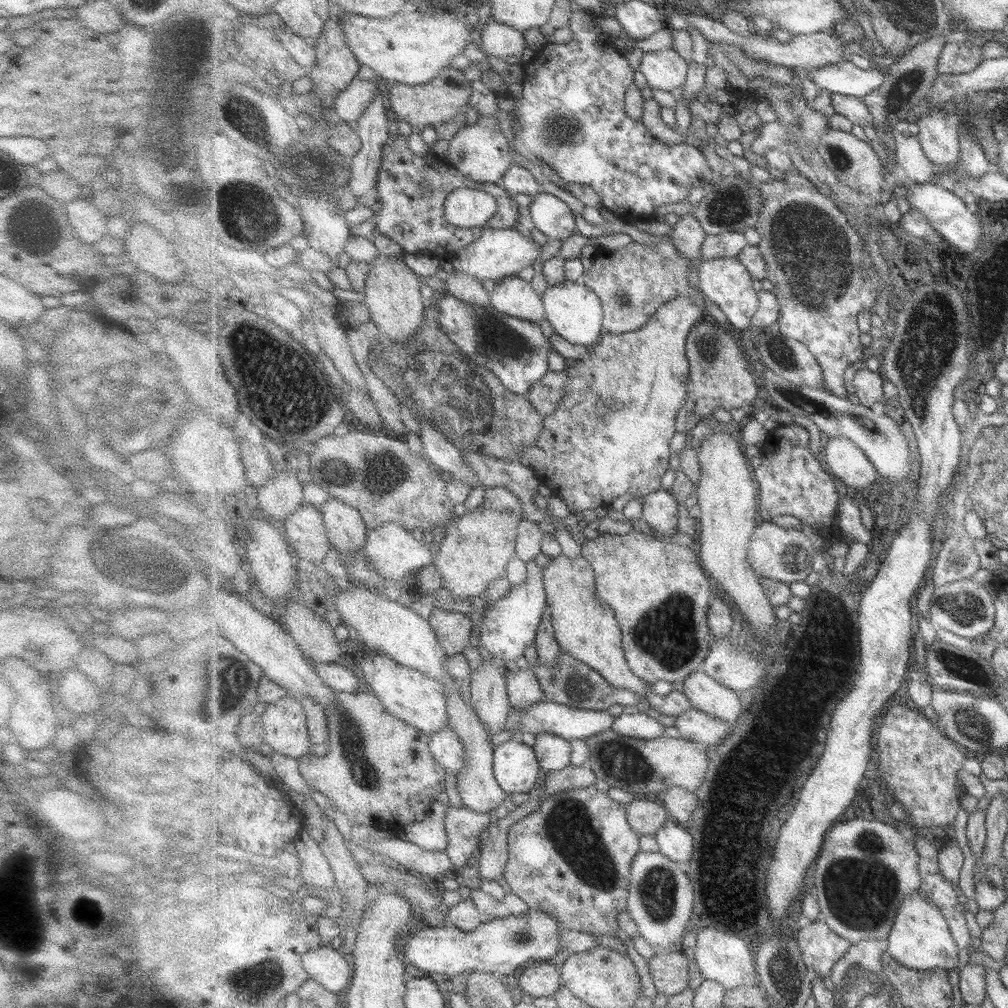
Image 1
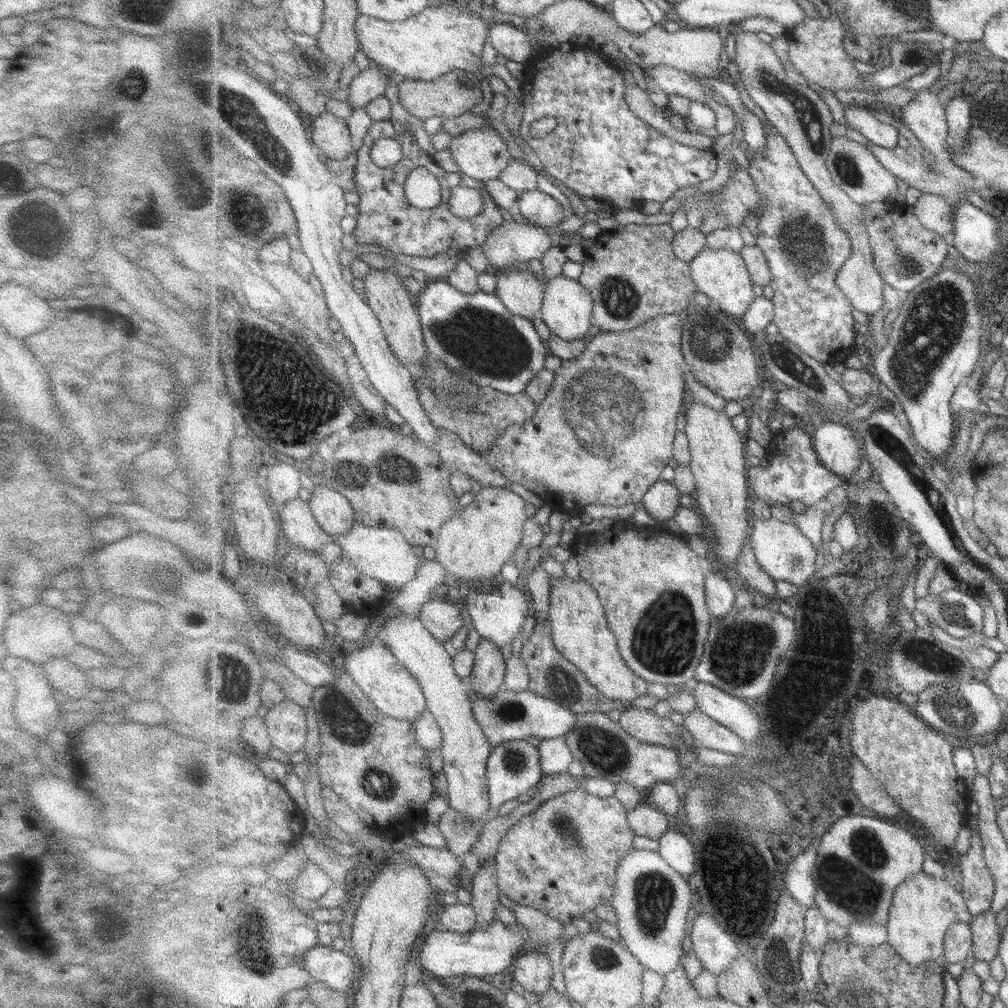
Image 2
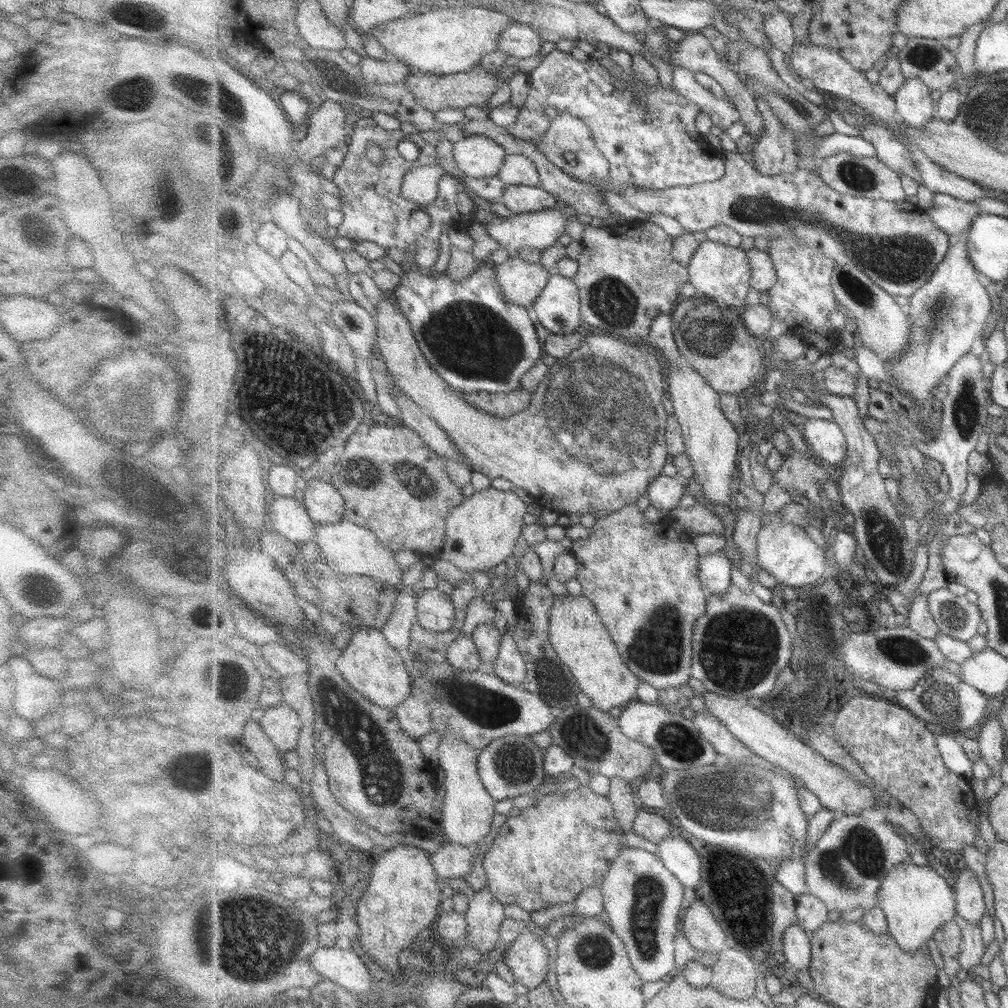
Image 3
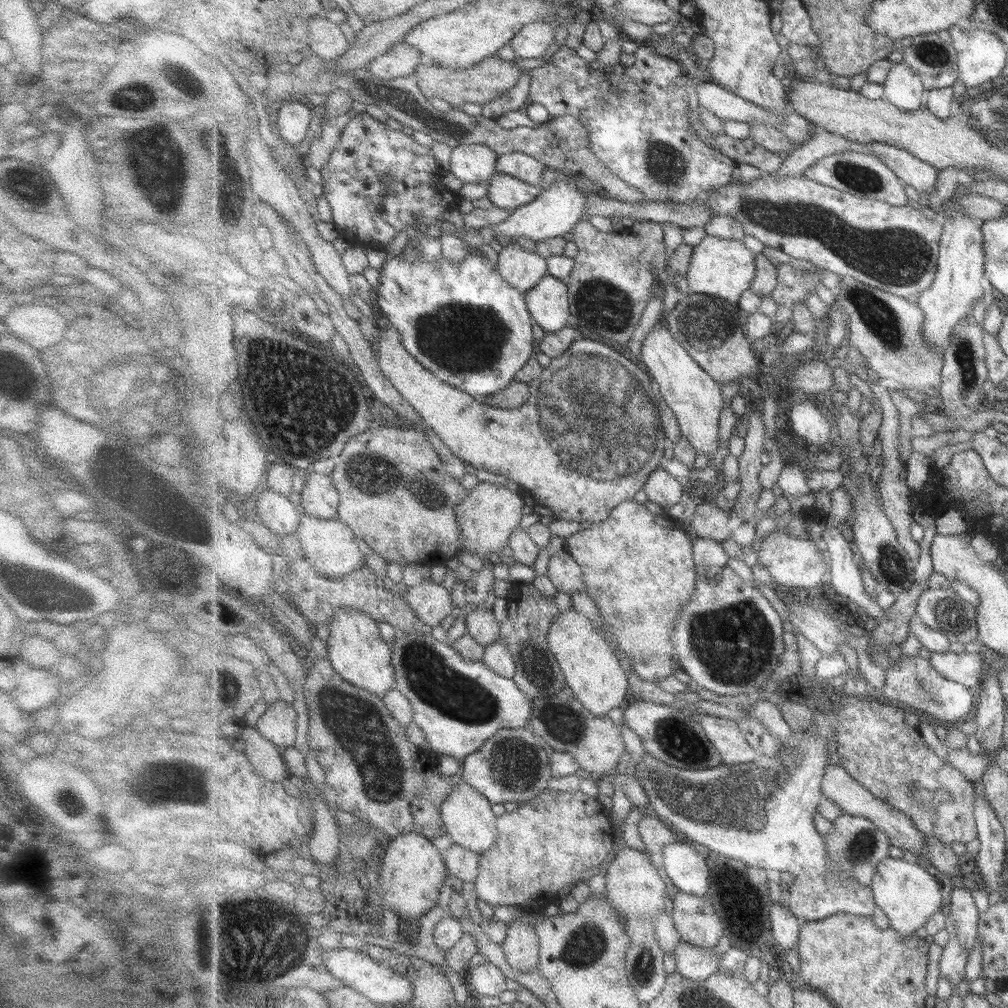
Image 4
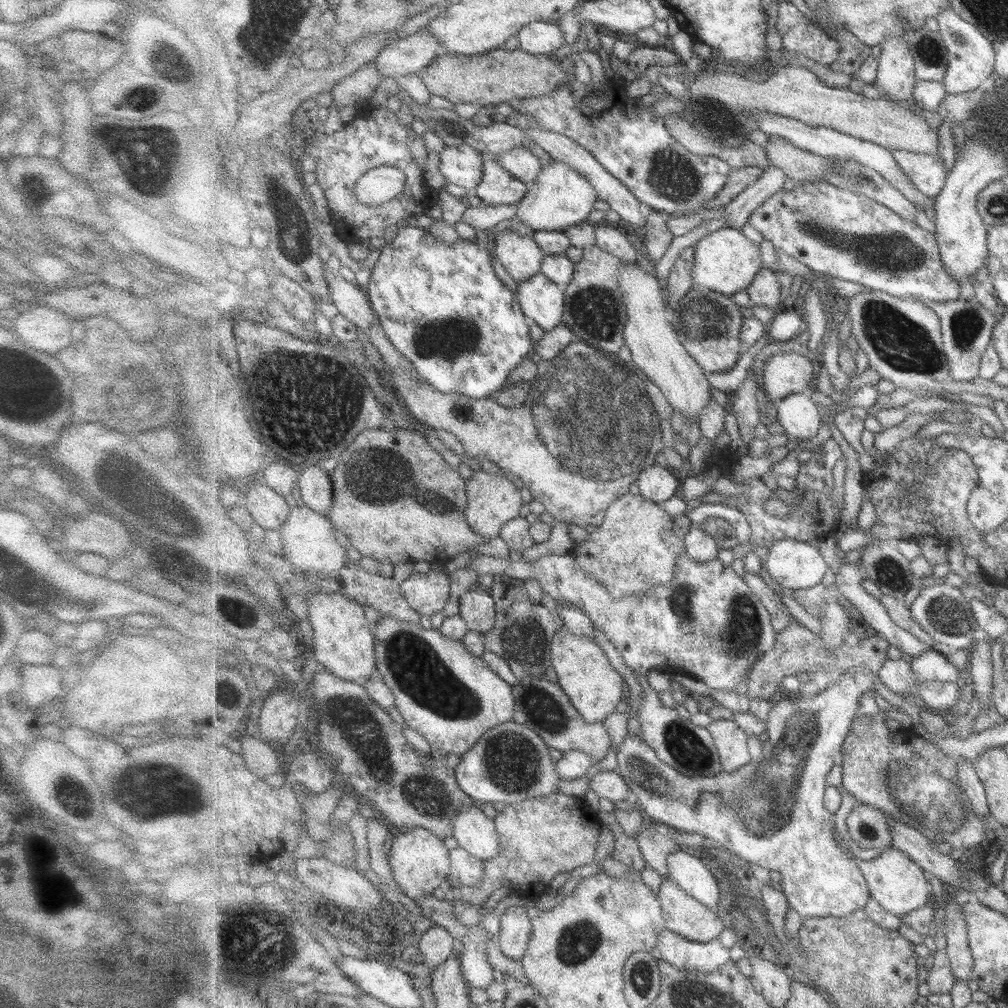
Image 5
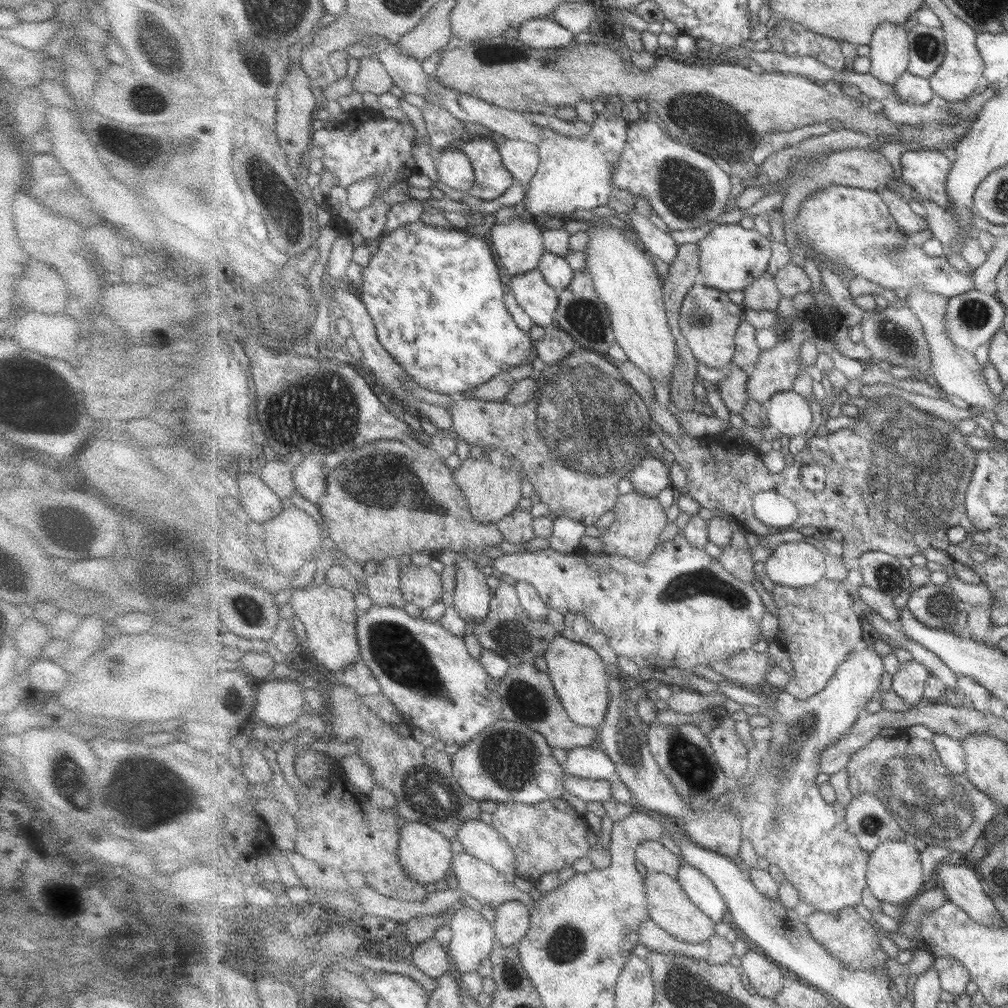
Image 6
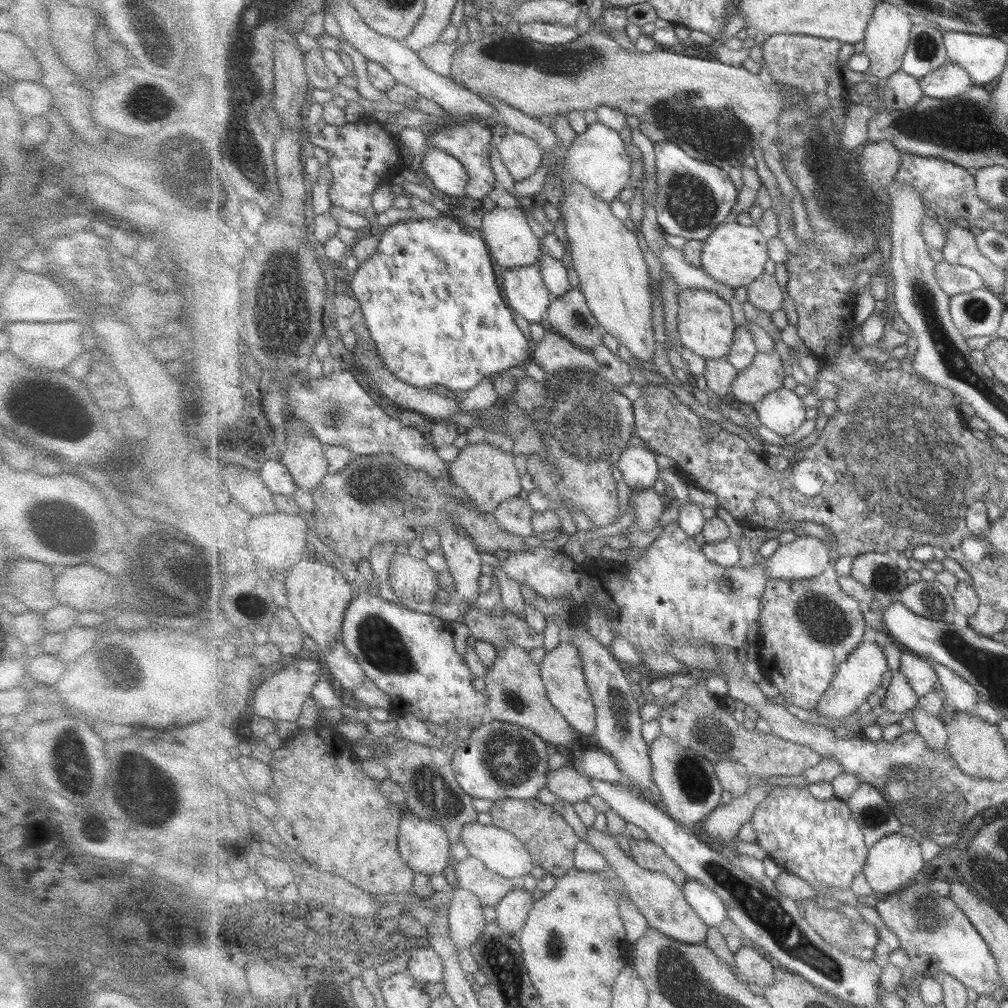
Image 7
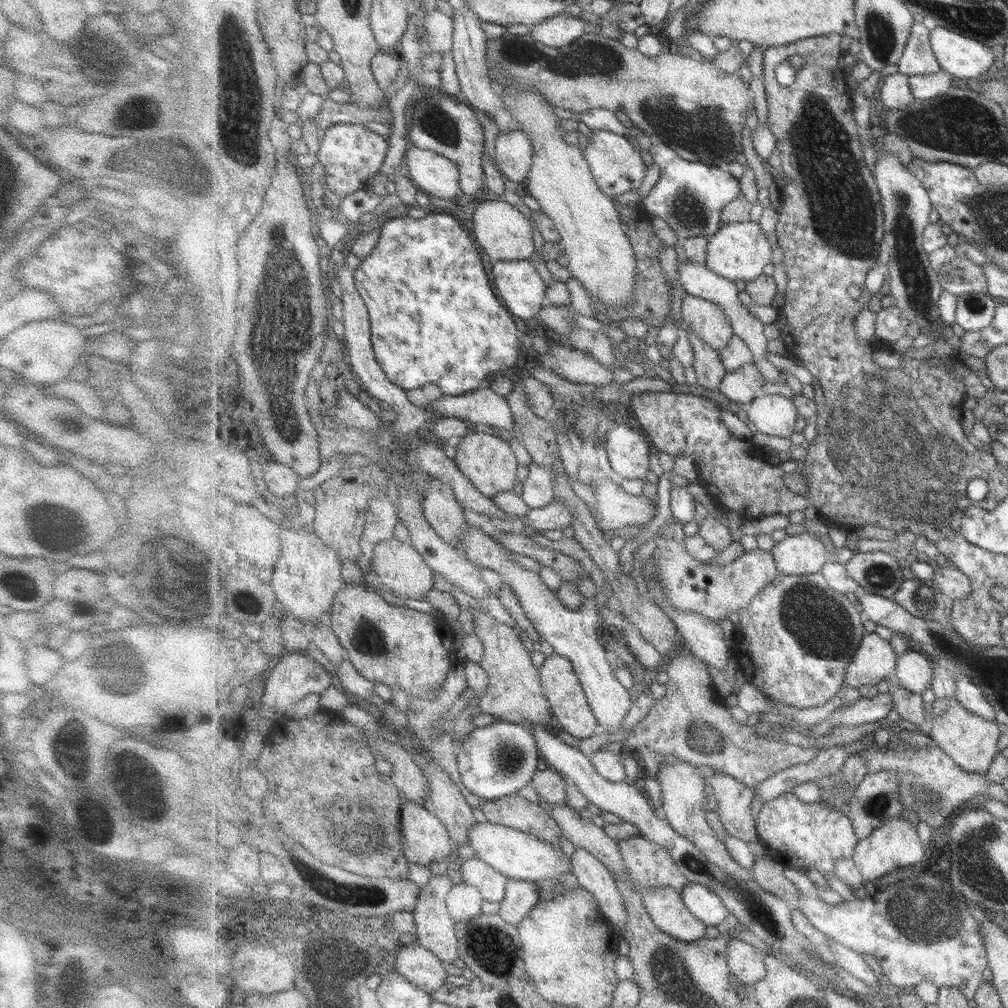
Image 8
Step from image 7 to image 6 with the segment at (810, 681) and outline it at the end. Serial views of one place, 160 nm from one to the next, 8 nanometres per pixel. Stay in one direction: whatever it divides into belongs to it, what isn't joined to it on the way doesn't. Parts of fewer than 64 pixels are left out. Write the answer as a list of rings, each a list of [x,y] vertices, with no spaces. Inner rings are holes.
[[[823,578],[814,586],[791,588],[773,584],[771,594],[778,606],[779,628],[788,640],[785,652],[791,659],[794,676],[783,688],[798,699],[808,699],[827,688],[841,666],[854,652],[855,644],[863,640],[863,616],[851,606],[852,588],[846,582]]]

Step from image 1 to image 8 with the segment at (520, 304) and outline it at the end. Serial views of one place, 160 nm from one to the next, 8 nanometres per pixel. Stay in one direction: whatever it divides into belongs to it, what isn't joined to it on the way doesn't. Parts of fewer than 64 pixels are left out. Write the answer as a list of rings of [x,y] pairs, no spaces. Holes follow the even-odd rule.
[[[503,199],[483,201],[473,212],[475,240],[492,262],[529,260],[535,252],[533,226],[529,218],[519,212],[513,204]]]

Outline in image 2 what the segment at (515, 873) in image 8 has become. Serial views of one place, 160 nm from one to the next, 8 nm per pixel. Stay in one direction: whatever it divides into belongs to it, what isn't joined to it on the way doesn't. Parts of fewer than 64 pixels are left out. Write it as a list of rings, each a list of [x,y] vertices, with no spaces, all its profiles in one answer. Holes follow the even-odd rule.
[[[388,609],[383,611],[386,613],[386,621],[378,635],[384,639],[395,658],[398,658],[398,661],[407,667],[407,670],[410,670],[411,674],[415,675],[415,678],[418,678],[426,696],[428,710],[434,714],[443,733],[443,744],[439,752],[443,760],[444,774],[448,782],[449,806],[474,823],[485,822],[491,808],[490,782],[486,773],[488,772],[488,760],[490,760],[495,746],[487,738],[486,732],[479,726],[479,722],[475,720],[476,714],[474,704],[472,703],[472,689],[457,674],[454,667],[454,658],[450,651],[446,649],[446,646],[438,638],[435,638],[434,634],[431,634],[430,630],[427,630],[420,617],[410,619],[401,615],[395,615]]]

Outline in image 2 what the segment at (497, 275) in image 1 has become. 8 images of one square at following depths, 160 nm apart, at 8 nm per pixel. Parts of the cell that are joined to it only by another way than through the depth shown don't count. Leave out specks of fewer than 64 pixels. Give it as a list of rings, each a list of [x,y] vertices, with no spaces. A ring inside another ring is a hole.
[[[505,221],[489,234],[482,247],[493,268],[507,271],[521,262],[542,259],[553,246],[549,234],[542,225]]]

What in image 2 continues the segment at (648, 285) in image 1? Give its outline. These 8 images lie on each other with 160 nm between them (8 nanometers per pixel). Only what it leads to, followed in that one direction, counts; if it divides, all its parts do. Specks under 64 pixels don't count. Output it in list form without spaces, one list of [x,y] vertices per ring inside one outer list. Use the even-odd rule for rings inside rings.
[[[669,222],[657,225],[630,224],[617,232],[601,232],[595,240],[585,243],[582,275],[579,282],[591,291],[595,299],[593,323],[597,331],[620,333],[628,331],[652,318],[664,314],[681,314],[691,306],[697,296],[690,263],[680,259],[674,251],[675,230]]]

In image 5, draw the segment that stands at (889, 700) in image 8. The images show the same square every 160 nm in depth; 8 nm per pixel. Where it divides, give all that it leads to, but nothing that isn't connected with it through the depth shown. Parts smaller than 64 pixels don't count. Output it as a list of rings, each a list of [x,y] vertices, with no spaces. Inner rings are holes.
[[[933,649],[925,651],[921,656],[915,657],[911,661],[918,681],[941,681],[962,684],[967,678],[967,670],[957,669],[947,660],[947,655],[943,655]]]

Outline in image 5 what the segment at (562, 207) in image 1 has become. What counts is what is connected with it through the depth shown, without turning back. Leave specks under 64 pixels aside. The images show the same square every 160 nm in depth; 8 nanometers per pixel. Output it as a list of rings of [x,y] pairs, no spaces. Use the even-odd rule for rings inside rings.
[[[484,159],[484,175],[474,190],[481,201],[491,205],[519,204],[529,192],[529,185],[521,182],[497,160]]]

